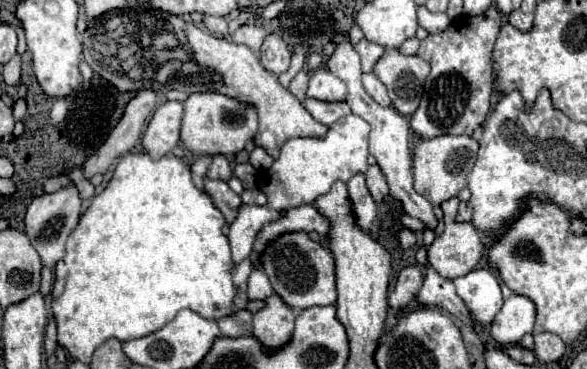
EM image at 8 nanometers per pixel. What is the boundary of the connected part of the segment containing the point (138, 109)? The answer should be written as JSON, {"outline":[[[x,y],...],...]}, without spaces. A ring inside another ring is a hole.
{"outline":[[[144,89],[128,101],[120,123],[114,127],[104,147],[100,147],[100,151],[96,151],[92,157],[88,157],[88,163],[84,163],[82,169],[86,179],[90,179],[96,173],[106,173],[114,159],[122,157],[138,143],[148,115],[156,109],[156,99],[158,95],[154,91]]]}

